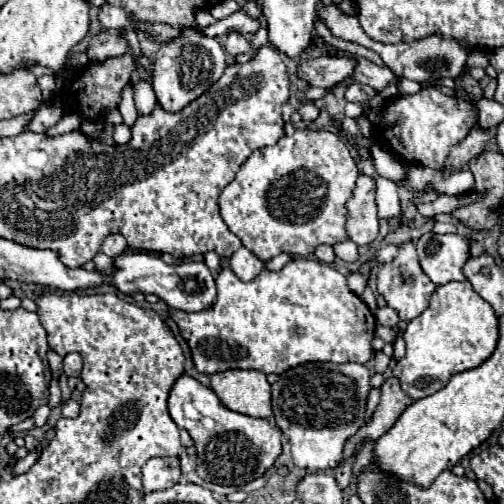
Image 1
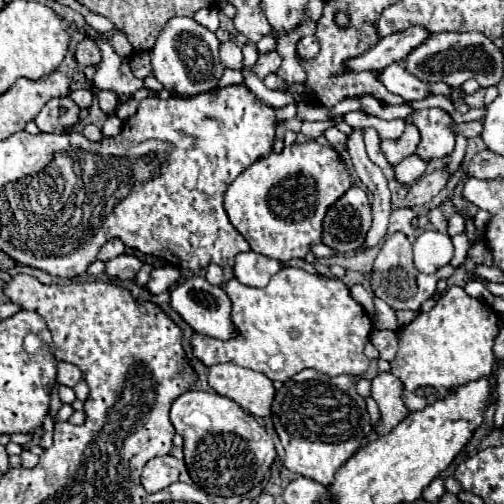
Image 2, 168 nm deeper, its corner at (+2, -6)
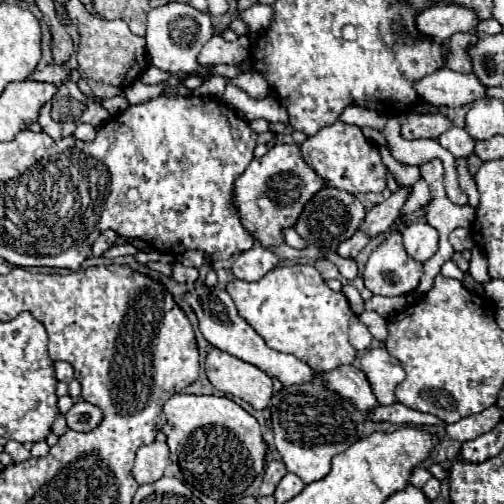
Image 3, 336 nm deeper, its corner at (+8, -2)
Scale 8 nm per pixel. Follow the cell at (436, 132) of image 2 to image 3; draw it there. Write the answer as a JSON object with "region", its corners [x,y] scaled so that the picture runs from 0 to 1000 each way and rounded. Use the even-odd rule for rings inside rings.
{"region":[[[897,250],[897,254],[889,254],[889,262],[877,266],[873,286],[885,298],[893,298],[905,313],[913,313],[913,310],[933,310],[940,302],[940,286],[944,282],[940,282],[940,274],[921,254]]]}

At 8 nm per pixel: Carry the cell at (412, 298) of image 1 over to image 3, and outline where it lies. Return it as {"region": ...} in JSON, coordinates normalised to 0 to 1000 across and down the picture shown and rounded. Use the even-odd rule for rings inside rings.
{"region":[[[782,460],[734,504],[722,532],[722,565],[738,583],[790,587],[817,579],[837,544],[837,524],[806,504],[794,460]]]}

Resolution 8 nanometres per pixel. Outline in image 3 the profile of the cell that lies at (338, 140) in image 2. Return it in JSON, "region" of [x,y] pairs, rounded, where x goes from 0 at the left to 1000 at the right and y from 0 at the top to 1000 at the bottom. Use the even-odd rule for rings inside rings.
{"region":[[[667,238],[663,246],[643,250],[627,270],[607,274],[595,286],[595,306],[603,321],[647,361],[647,369],[683,377],[690,385],[754,385],[766,373],[770,333],[754,313],[750,290],[722,274],[714,250]]]}

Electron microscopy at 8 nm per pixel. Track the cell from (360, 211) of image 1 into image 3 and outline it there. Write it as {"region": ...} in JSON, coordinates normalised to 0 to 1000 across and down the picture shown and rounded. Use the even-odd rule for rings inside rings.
{"region":[[[643,369],[635,381],[627,381],[627,389],[619,389],[619,397],[611,397],[603,421],[591,429],[583,444],[583,456],[619,488],[643,488],[667,496],[675,480],[690,476],[710,456],[722,425],[726,417],[706,389],[679,381],[671,373]]]}

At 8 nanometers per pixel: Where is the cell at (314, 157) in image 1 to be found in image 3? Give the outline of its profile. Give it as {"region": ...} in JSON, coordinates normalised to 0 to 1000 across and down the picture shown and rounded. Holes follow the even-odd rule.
{"region":[[[544,286],[520,313],[504,313],[464,365],[464,405],[480,429],[484,452],[524,488],[563,480],[560,456],[587,444],[603,405],[643,373],[643,357],[599,317],[587,286]]]}

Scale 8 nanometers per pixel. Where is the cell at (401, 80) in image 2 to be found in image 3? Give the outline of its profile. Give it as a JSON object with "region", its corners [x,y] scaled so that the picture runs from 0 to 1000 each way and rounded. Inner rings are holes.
{"region":[[[873,135],[861,147],[825,163],[825,183],[861,210],[925,210],[948,194],[964,194],[964,171],[952,167],[940,143],[897,143]]]}

